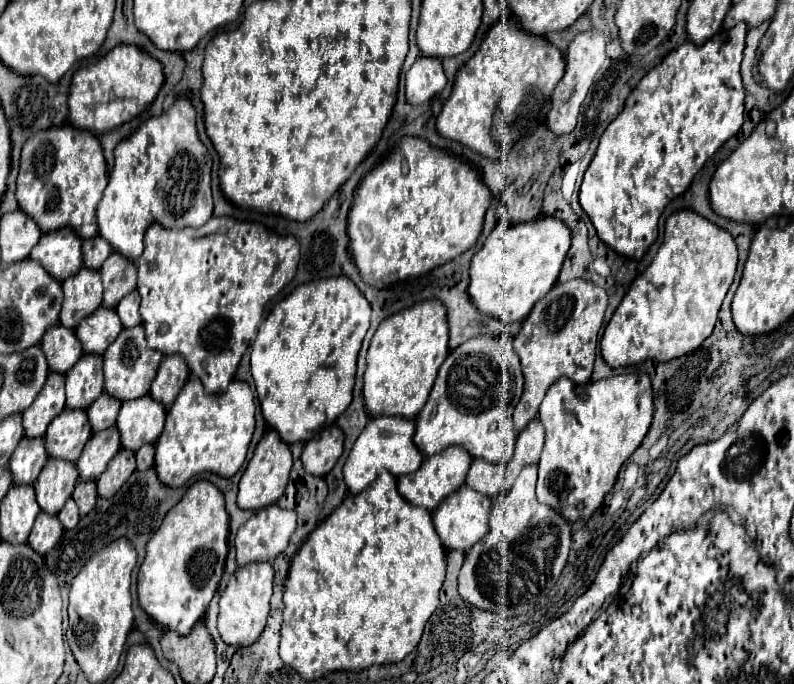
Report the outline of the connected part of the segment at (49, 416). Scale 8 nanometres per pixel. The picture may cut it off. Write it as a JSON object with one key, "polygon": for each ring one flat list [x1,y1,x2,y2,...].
{"polygon":[[52,372,44,384,44,392,40,392,40,396,32,402,32,408,22,414,24,436,44,436,48,424,64,410,64,400,64,376]]}

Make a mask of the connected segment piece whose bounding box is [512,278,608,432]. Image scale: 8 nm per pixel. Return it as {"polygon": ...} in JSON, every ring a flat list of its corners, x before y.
{"polygon":[[576,278,564,284,554,284,552,290,532,308,530,316,524,320,518,336,512,342,524,372,524,394,514,410,516,432,524,430,528,422,536,418,538,406,546,390,558,378,566,376,574,384,590,382,592,364,596,356,598,330,602,326,606,306,608,306,608,294,604,288,592,284,590,280]]}

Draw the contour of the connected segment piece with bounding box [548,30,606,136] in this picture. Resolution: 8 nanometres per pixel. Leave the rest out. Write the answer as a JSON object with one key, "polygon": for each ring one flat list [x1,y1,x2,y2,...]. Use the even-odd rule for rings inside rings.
{"polygon":[[588,30,588,32,580,32,572,40,568,52,564,54,566,56,566,74,558,82,558,86,554,88,552,110,548,112,548,128,554,136,564,136,574,130,576,120,578,120,578,112,580,112,580,104,584,102,584,98,594,82,594,76,606,58,604,46,606,46,606,36,600,30]]}

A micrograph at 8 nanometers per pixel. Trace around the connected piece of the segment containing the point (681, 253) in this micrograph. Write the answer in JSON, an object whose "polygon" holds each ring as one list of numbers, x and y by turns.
{"polygon":[[692,210,670,216,666,220,666,238,654,262,632,282,602,334,604,362,610,368,620,368,644,360,670,362,694,352,714,330,736,264,736,242,728,232]]}

